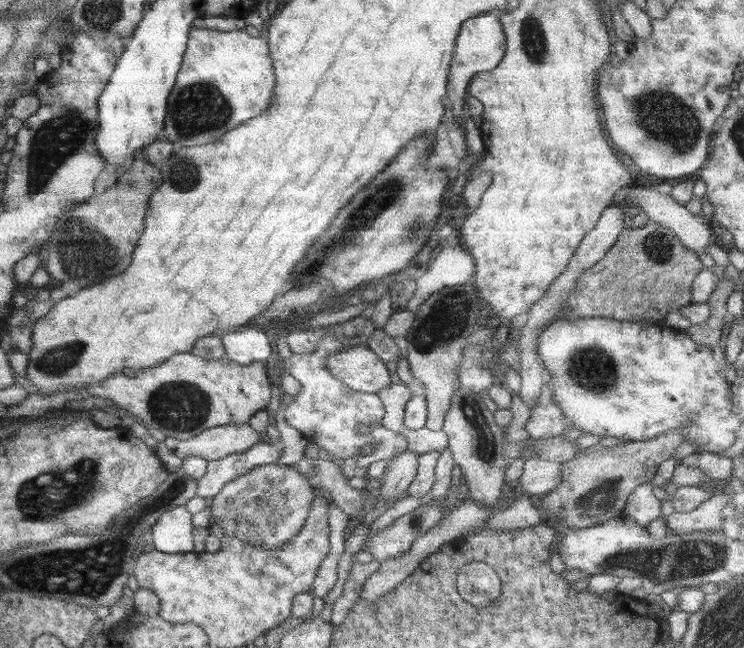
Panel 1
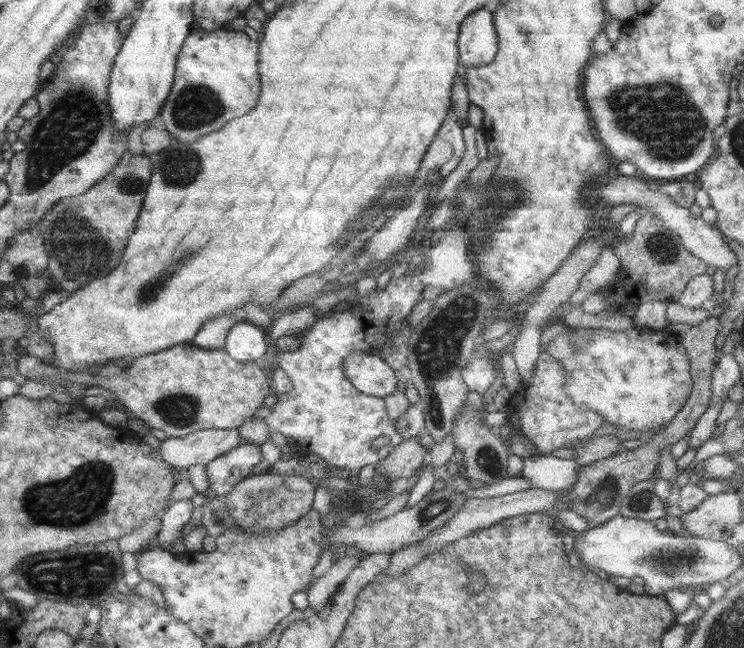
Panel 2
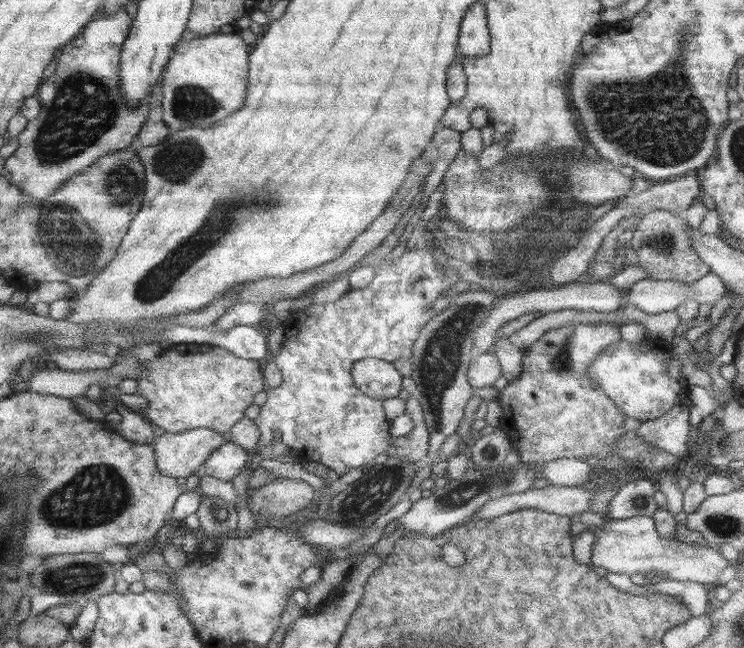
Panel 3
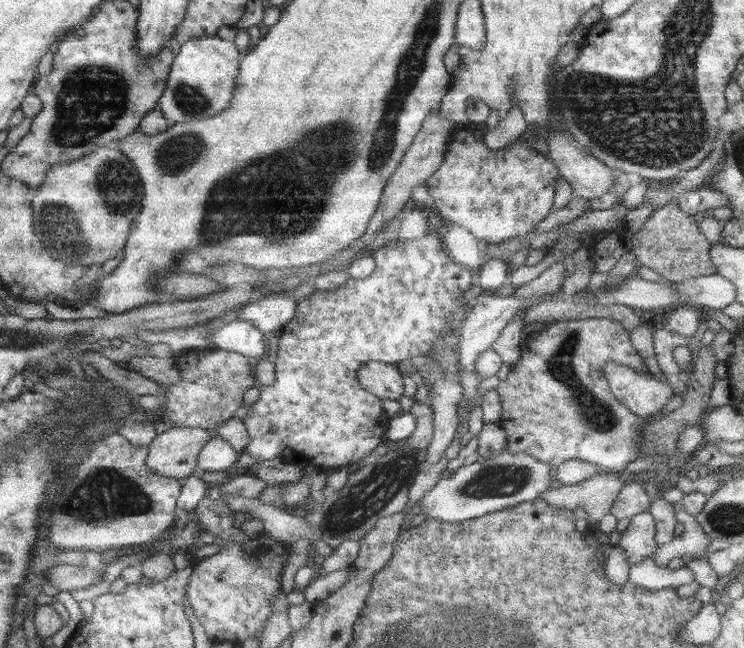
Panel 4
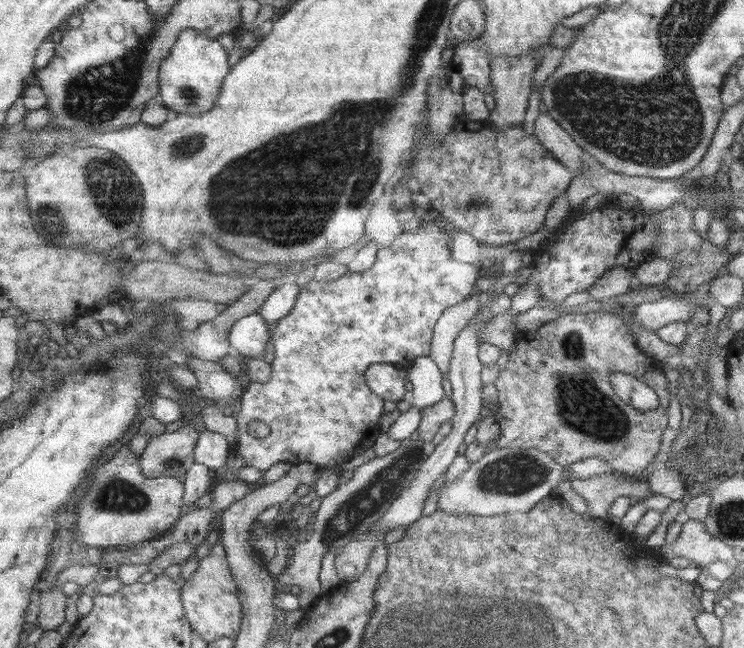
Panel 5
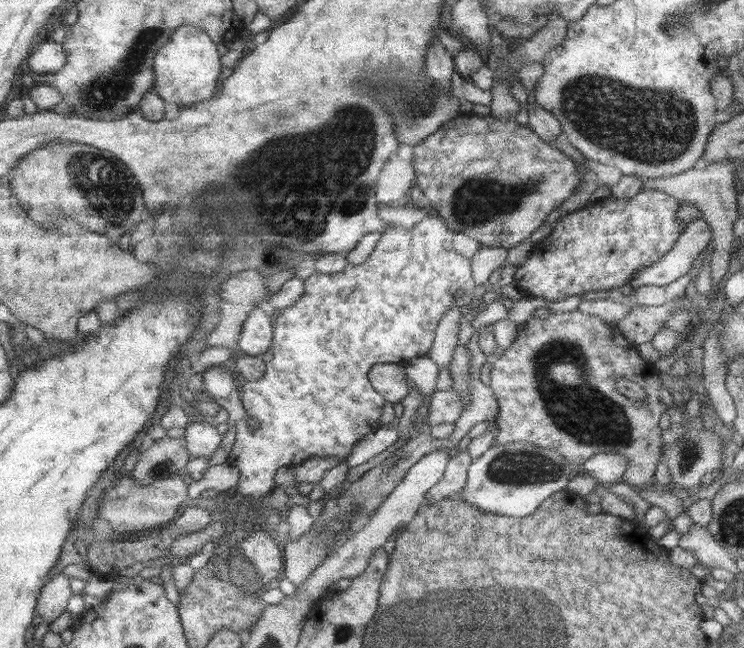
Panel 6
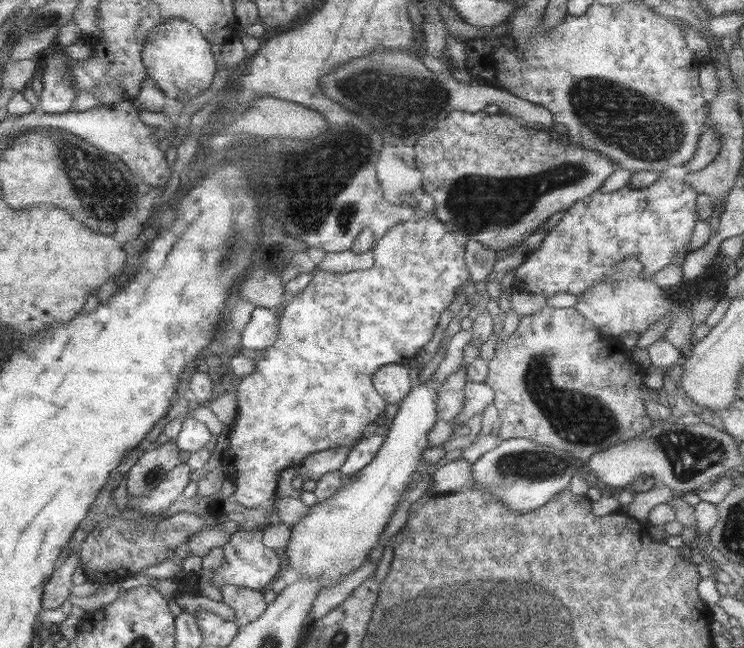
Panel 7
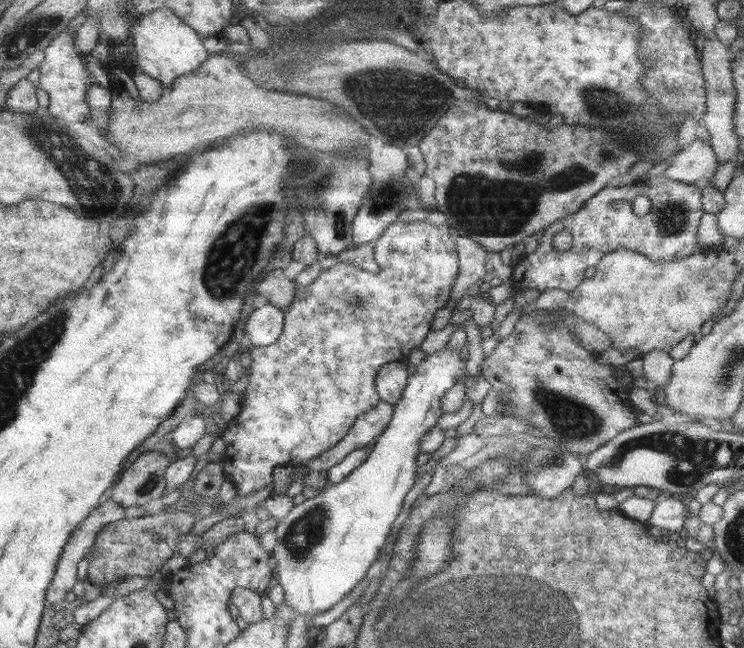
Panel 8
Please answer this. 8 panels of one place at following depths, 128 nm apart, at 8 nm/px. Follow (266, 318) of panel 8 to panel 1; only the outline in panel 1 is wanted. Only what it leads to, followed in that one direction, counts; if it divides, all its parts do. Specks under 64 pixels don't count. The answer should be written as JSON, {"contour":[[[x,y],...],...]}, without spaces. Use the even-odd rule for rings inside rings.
{"contour":[[[243,325],[234,332],[221,336],[226,357],[238,364],[266,362],[272,354],[272,346],[260,325]]]}

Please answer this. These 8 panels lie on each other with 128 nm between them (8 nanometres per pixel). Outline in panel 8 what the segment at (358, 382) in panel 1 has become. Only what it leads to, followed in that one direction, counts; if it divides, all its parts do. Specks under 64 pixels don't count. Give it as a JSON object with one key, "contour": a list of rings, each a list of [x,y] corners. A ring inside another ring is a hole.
{"contour":[[[394,361],[379,368],[375,376],[375,389],[380,399],[392,405],[400,400],[411,373],[409,367],[408,363]]]}

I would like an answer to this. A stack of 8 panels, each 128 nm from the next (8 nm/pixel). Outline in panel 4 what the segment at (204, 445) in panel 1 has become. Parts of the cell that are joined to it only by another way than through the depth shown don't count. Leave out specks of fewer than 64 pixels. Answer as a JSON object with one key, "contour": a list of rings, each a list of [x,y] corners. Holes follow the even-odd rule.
{"contour":[[[176,426],[155,435],[147,446],[143,461],[157,475],[170,478],[188,478],[198,467],[200,450],[212,437],[203,428]]]}

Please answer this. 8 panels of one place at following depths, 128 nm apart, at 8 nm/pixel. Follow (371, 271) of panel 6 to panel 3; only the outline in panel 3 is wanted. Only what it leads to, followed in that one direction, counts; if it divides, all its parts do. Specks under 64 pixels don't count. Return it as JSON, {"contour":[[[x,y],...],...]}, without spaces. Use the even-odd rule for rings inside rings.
{"contour":[[[419,244],[410,249],[404,251],[402,257],[398,257],[398,260],[392,260],[392,256],[386,257],[382,264],[376,264],[376,275],[372,279],[372,282],[368,284],[366,288],[354,288],[350,286],[349,289],[344,292],[344,295],[335,302],[328,303],[312,303],[306,306],[300,306],[302,316],[306,316],[303,322],[298,324],[289,331],[289,338],[286,338],[283,342],[282,348],[275,354],[274,357],[270,357],[280,369],[283,381],[278,388],[266,387],[265,391],[267,394],[267,400],[264,405],[261,406],[260,414],[253,421],[257,424],[258,430],[260,431],[260,442],[259,445],[268,446],[271,445],[275,439],[274,430],[280,432],[279,437],[282,438],[282,442],[296,452],[296,460],[300,462],[314,460],[328,466],[329,469],[334,470],[340,477],[343,474],[348,474],[350,468],[358,468],[361,466],[365,468],[374,458],[379,454],[385,453],[388,448],[391,447],[392,435],[389,432],[391,427],[391,420],[385,415],[383,409],[383,403],[364,394],[353,382],[351,377],[351,366],[357,361],[368,357],[374,357],[377,359],[384,359],[388,362],[394,362],[398,358],[410,358],[412,356],[412,345],[413,342],[418,338],[419,332],[424,328],[424,325],[433,319],[439,312],[432,309],[433,303],[442,297],[442,292],[448,287],[452,286],[456,281],[464,279],[464,269],[461,271],[453,271],[448,268],[447,265],[438,265],[436,259],[434,259],[432,244]]]}

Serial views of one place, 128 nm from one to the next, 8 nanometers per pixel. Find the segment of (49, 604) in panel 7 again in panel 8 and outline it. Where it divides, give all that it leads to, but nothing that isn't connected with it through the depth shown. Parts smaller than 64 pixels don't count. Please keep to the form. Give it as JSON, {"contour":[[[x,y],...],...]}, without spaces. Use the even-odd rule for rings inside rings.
{"contour":[[[105,497],[99,502],[98,506],[94,508],[94,511],[92,511],[88,518],[82,522],[80,530],[74,532],[74,534],[72,534],[70,539],[67,541],[66,546],[64,546],[54,578],[51,580],[50,586],[45,590],[45,597],[48,602],[56,605],[56,607],[64,604],[66,593],[72,590],[72,586],[74,586],[76,582],[79,582],[77,578],[78,564],[82,561],[82,558],[89,554],[90,548],[92,548],[95,544],[97,535],[108,524],[116,523],[123,519],[125,519],[125,509],[122,508],[120,504],[116,504],[108,497]]]}

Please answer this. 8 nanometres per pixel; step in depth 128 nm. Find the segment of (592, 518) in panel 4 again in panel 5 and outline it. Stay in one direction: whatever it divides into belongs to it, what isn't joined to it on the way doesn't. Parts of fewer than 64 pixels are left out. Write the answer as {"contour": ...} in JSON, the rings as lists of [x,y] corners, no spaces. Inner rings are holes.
{"contour":[[[609,473],[604,476],[593,476],[587,479],[571,479],[571,487],[587,503],[592,518],[607,520],[611,504],[618,497],[630,497],[635,501],[644,501],[655,495],[649,484],[638,484],[632,488],[632,484],[626,486],[622,475]]]}

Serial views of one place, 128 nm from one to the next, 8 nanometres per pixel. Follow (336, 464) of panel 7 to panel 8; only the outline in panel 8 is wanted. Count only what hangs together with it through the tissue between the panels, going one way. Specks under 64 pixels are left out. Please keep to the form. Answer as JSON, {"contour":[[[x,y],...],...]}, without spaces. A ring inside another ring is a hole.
{"contour":[[[379,399],[379,403],[368,412],[363,412],[350,427],[347,434],[326,452],[316,458],[307,460],[303,466],[308,470],[328,471],[335,464],[342,462],[349,452],[356,449],[369,448],[386,428],[393,415],[394,406],[390,402]]]}

